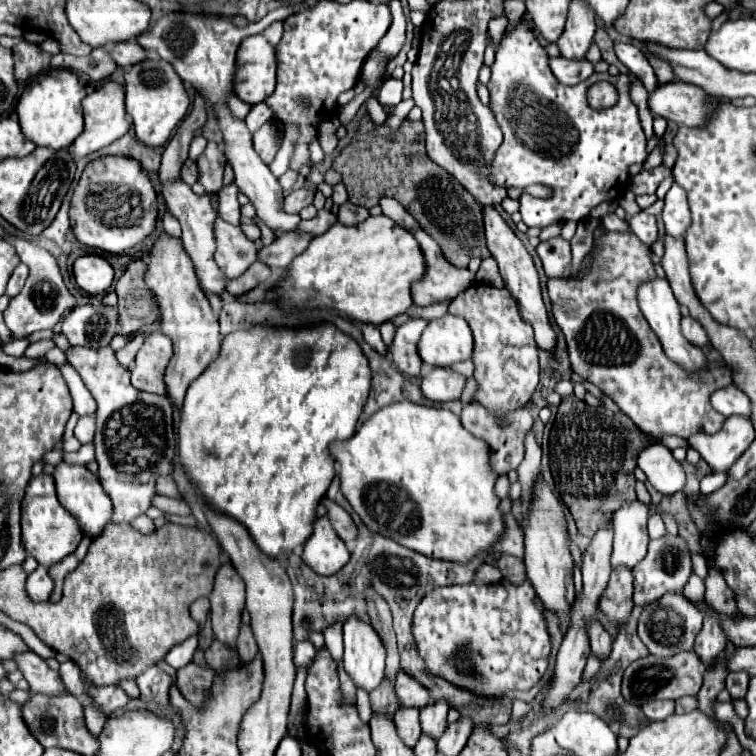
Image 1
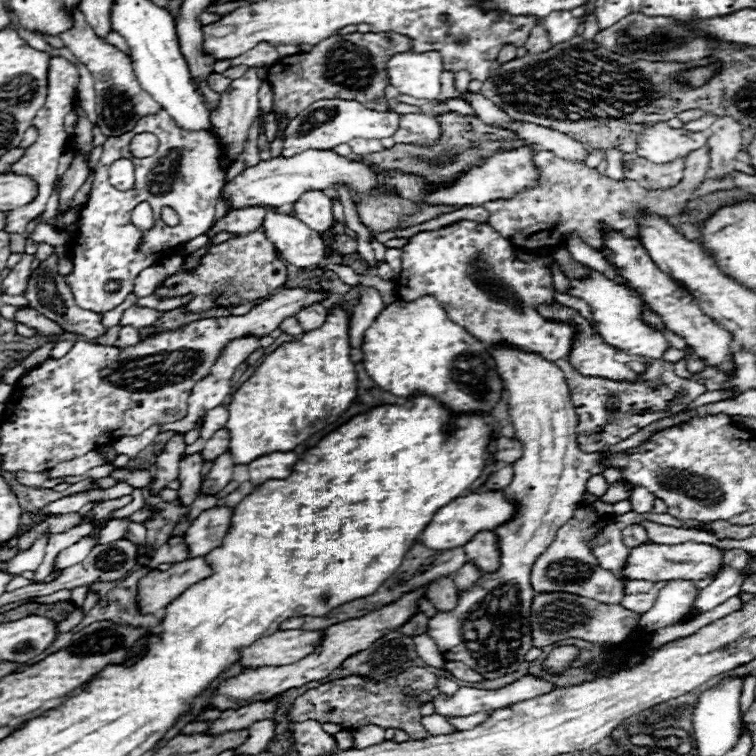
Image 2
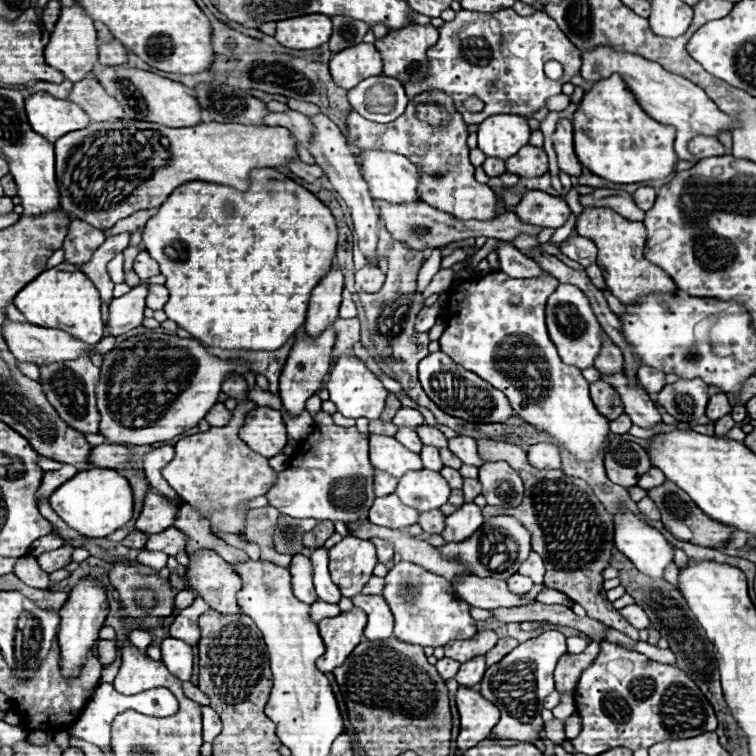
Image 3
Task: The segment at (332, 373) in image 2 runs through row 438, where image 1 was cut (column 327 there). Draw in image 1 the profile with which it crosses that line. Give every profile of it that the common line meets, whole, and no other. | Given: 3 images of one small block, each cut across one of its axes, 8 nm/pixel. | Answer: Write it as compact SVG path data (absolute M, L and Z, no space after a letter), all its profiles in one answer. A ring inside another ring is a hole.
M380 214L368 216L354 226L336 222L330 230L316 236L286 268L284 280L276 284L276 290L282 292L280 304L286 310L294 304L326 306L346 314L350 320L380 326L412 306L410 288L424 276L426 260L418 240L406 228Z

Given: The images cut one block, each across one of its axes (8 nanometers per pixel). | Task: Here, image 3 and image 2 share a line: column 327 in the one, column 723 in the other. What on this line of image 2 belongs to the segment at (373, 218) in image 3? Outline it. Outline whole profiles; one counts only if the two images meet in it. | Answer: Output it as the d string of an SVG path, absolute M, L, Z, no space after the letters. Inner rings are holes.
M722 116L710 126L710 172L716 178L722 178L732 172L732 162L742 146L742 126L730 118Z

